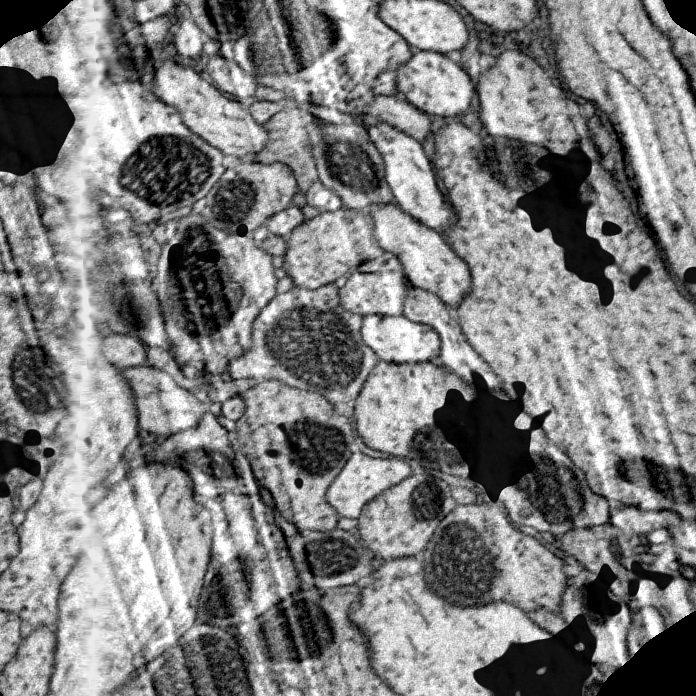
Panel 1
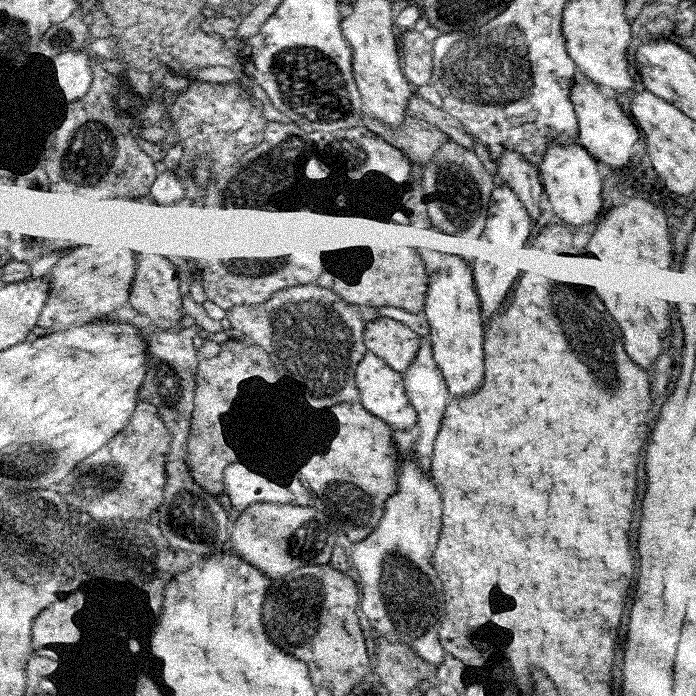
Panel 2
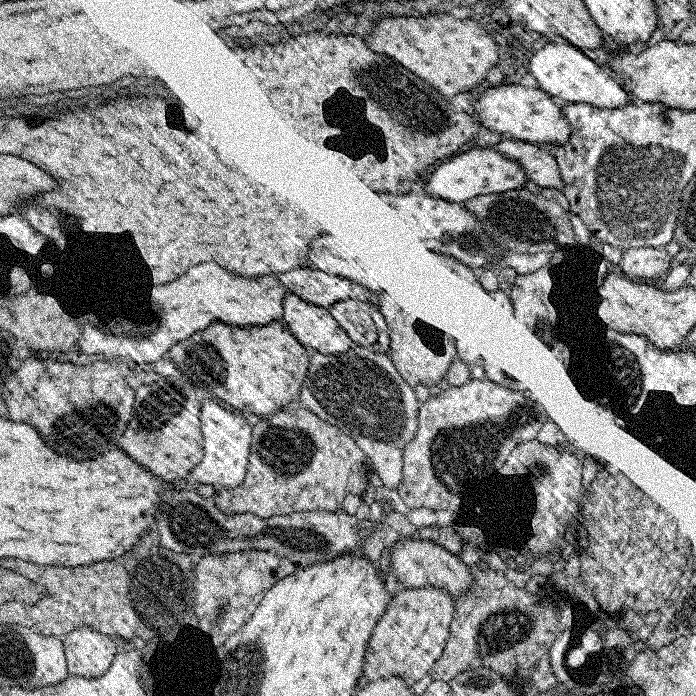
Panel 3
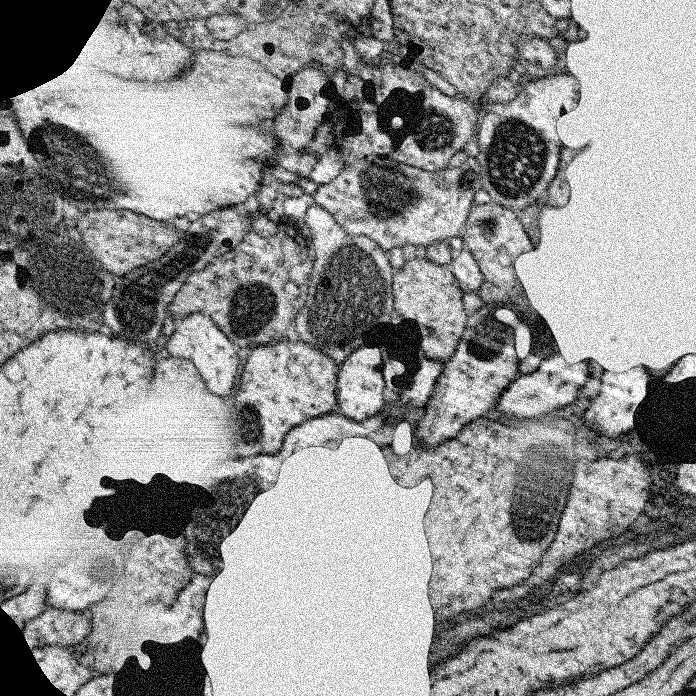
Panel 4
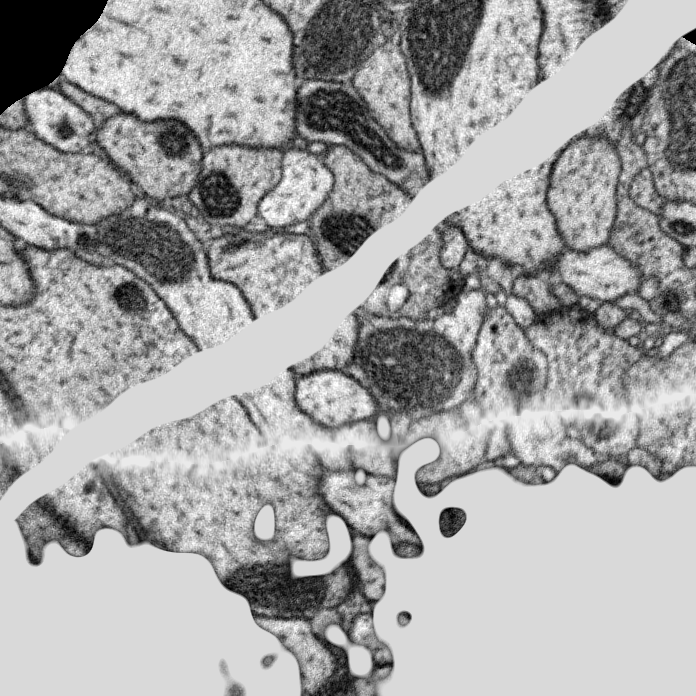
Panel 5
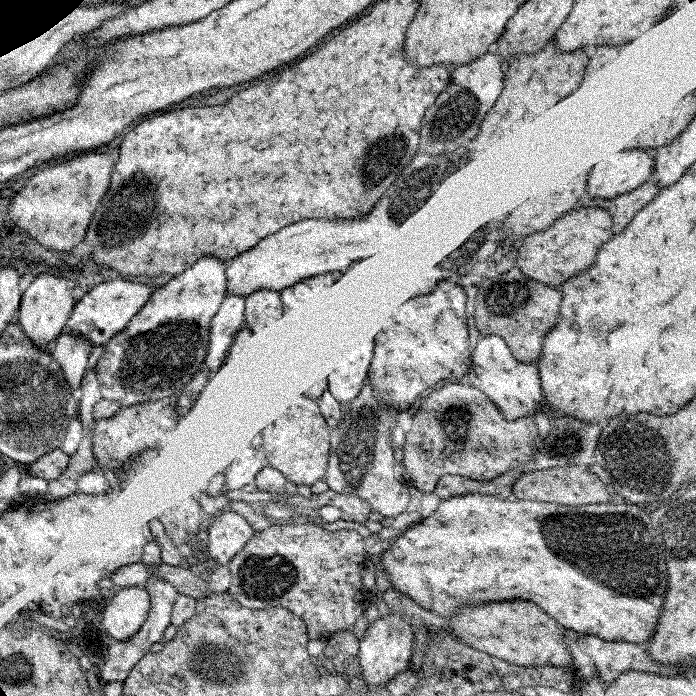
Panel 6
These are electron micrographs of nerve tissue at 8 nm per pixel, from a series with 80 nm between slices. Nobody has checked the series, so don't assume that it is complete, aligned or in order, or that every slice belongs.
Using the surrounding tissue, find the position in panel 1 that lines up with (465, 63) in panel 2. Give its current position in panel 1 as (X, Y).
(264, 47)

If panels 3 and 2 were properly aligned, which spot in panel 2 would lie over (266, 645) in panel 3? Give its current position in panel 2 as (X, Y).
(70, 430)

